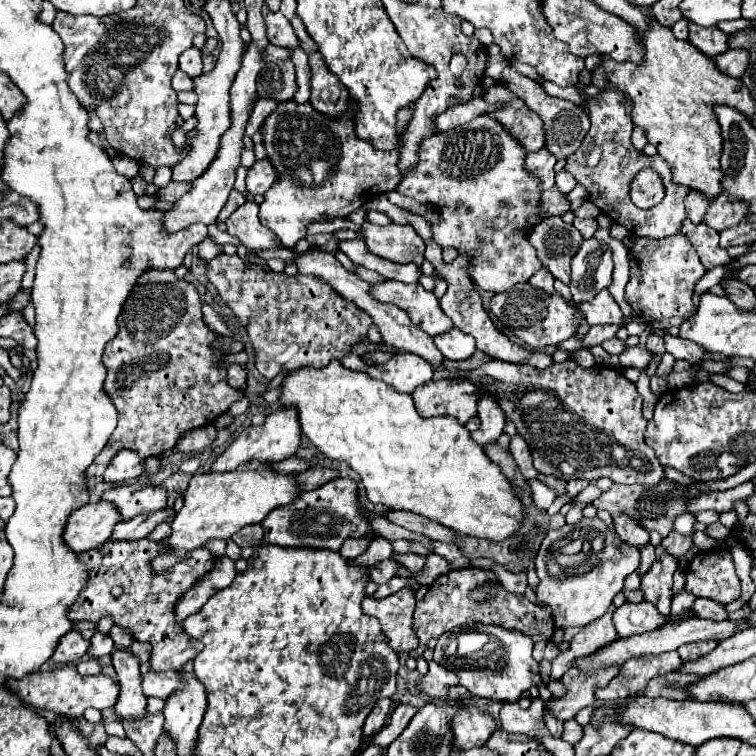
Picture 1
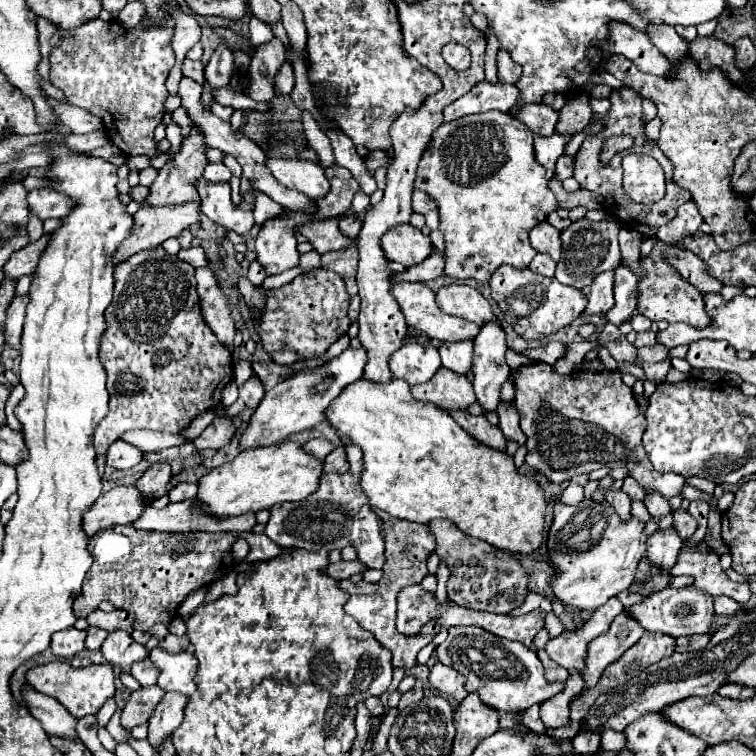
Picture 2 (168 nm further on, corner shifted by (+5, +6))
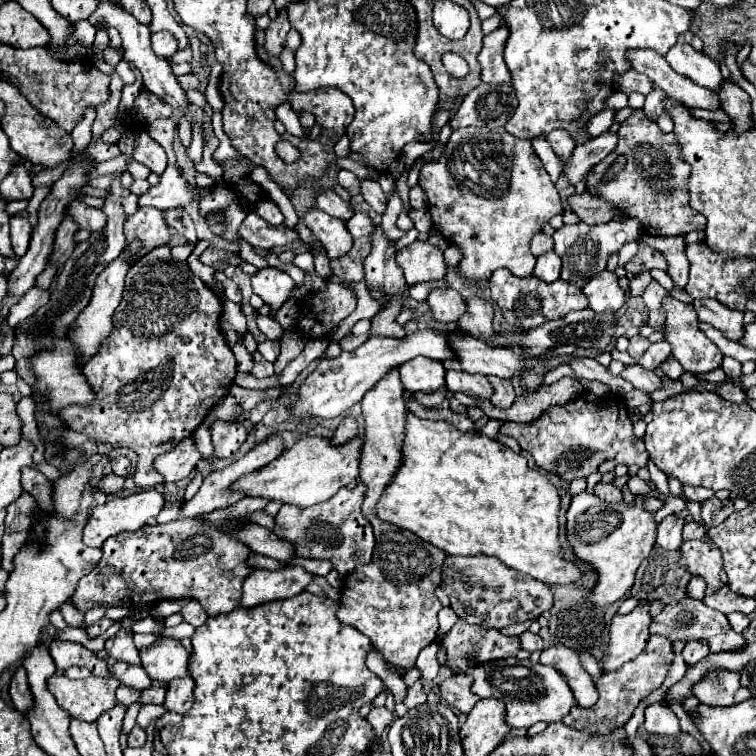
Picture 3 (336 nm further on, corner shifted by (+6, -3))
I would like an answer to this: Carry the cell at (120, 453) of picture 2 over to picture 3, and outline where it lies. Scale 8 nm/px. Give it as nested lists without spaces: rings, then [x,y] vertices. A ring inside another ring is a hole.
[[[115,457],[115,459],[111,461],[111,465],[113,465],[113,473],[115,473],[115,475],[127,477],[127,475],[131,473],[131,461],[129,461],[129,457]]]

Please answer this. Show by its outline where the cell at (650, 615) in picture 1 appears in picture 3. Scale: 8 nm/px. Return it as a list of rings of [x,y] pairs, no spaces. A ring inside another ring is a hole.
[[[687,597],[681,603],[671,603],[663,609],[661,615],[657,615],[651,623],[651,633],[663,635],[671,641],[693,641],[693,639],[705,639],[711,645],[711,653],[721,651],[739,651],[747,645],[743,635],[731,631],[731,625],[727,623],[727,617],[711,607],[707,607],[703,601],[697,601],[693,597]]]

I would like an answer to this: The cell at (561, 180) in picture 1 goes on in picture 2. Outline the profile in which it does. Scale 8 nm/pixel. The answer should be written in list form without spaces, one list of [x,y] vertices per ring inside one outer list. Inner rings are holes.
[[[560,156],[556,162],[556,178],[564,182],[572,176],[572,156]]]

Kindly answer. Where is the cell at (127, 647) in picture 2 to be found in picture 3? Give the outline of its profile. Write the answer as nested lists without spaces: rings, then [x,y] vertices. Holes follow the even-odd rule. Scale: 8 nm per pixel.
[[[121,629],[113,639],[109,639],[105,643],[105,649],[109,651],[109,657],[113,661],[125,661],[125,663],[133,663],[133,665],[139,665],[141,659],[139,659],[139,651],[133,643],[133,633]]]

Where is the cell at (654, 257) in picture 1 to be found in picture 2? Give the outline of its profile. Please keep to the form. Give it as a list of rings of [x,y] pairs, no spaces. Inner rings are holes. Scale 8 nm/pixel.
[[[656,240],[652,252],[646,258],[640,258],[640,268],[644,270],[644,276],[640,276],[640,282],[638,282],[638,312],[656,322],[658,320],[666,320],[670,324],[686,322],[698,328],[708,326],[710,318],[704,312],[704,300],[700,290],[696,290],[696,286],[692,286],[688,280],[680,278],[676,270],[672,270],[672,264],[664,258],[666,248],[668,244]]]

